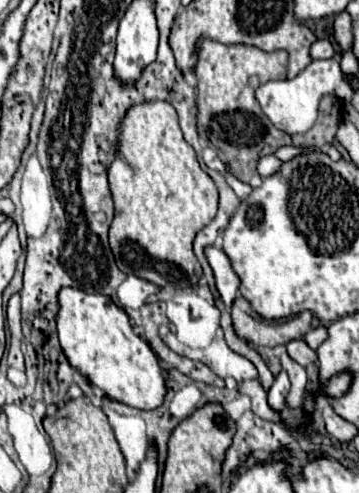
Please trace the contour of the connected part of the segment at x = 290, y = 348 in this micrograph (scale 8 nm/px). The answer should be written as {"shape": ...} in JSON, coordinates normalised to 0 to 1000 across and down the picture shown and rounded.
{"shape":[[[822,688],[799,696],[799,716],[811,728],[822,728],[827,736],[838,736],[844,744],[855,744],[861,736],[883,732],[883,716],[844,692],[844,688]]]}

